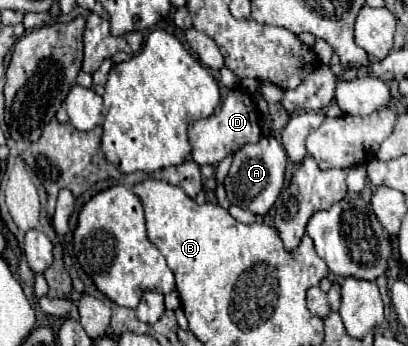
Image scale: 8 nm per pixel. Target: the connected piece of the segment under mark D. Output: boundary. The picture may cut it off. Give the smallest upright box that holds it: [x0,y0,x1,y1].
[189,88,261,166]

